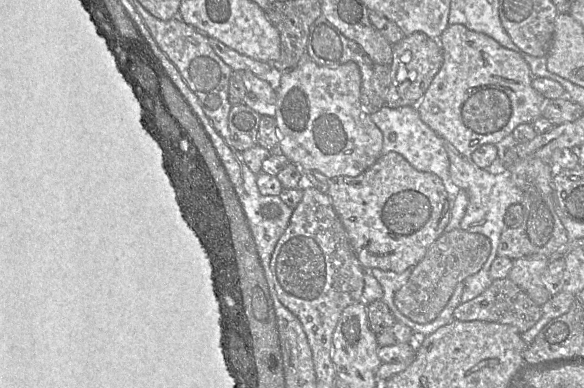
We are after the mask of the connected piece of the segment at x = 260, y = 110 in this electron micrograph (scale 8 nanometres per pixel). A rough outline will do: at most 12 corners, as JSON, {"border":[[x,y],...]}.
{"border":[[239,71],[243,103],[274,117],[276,91],[250,71]]}

